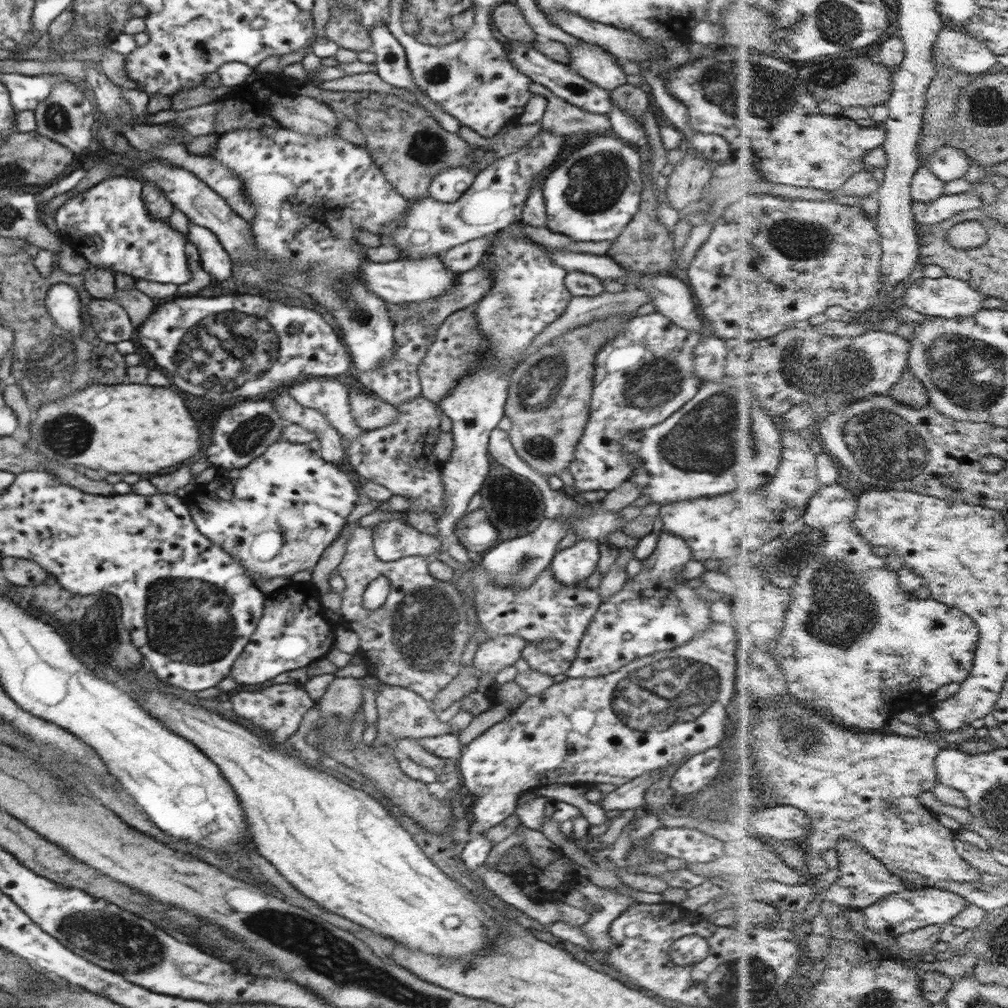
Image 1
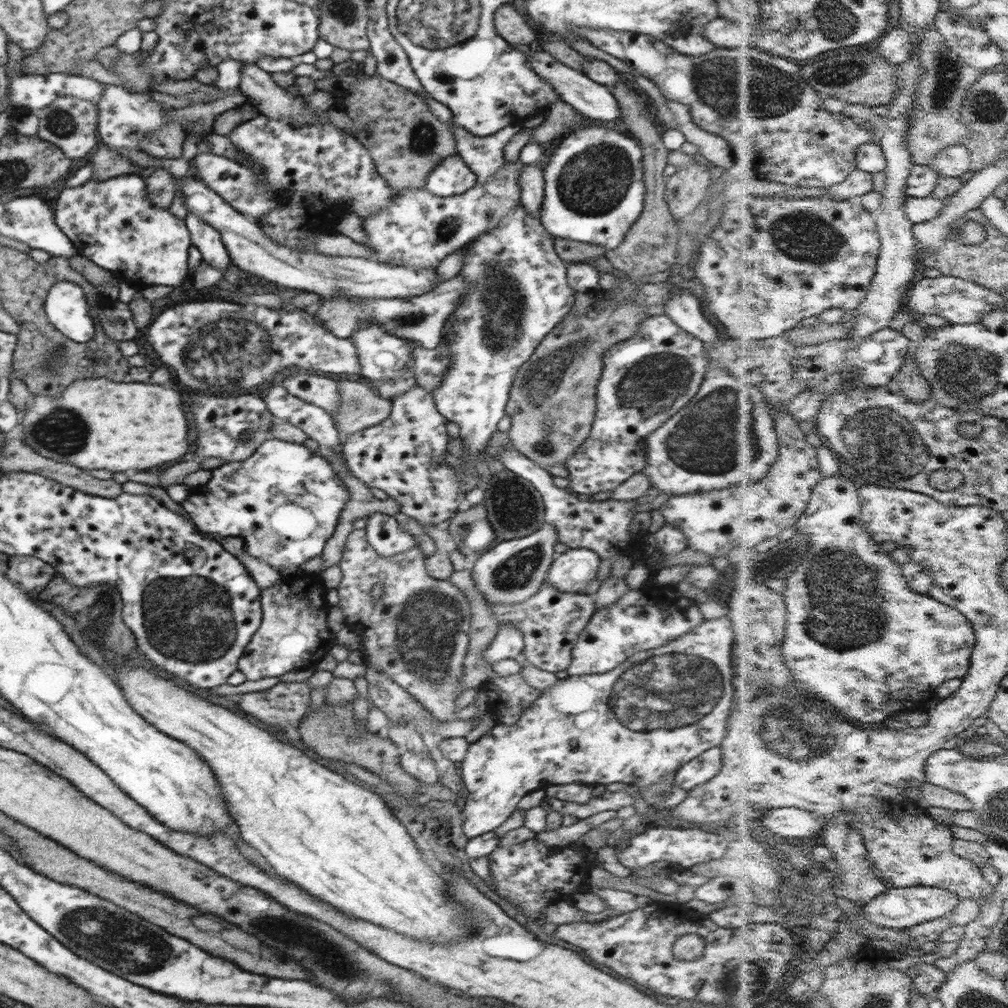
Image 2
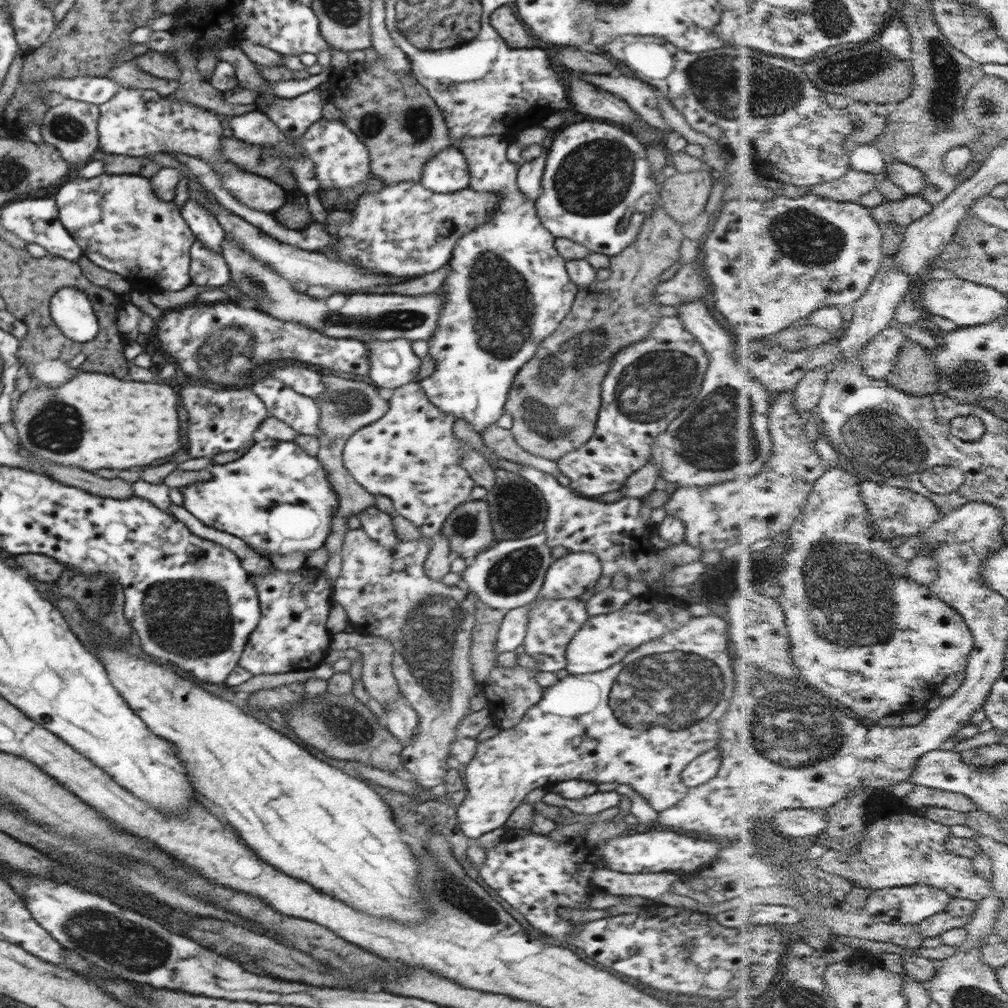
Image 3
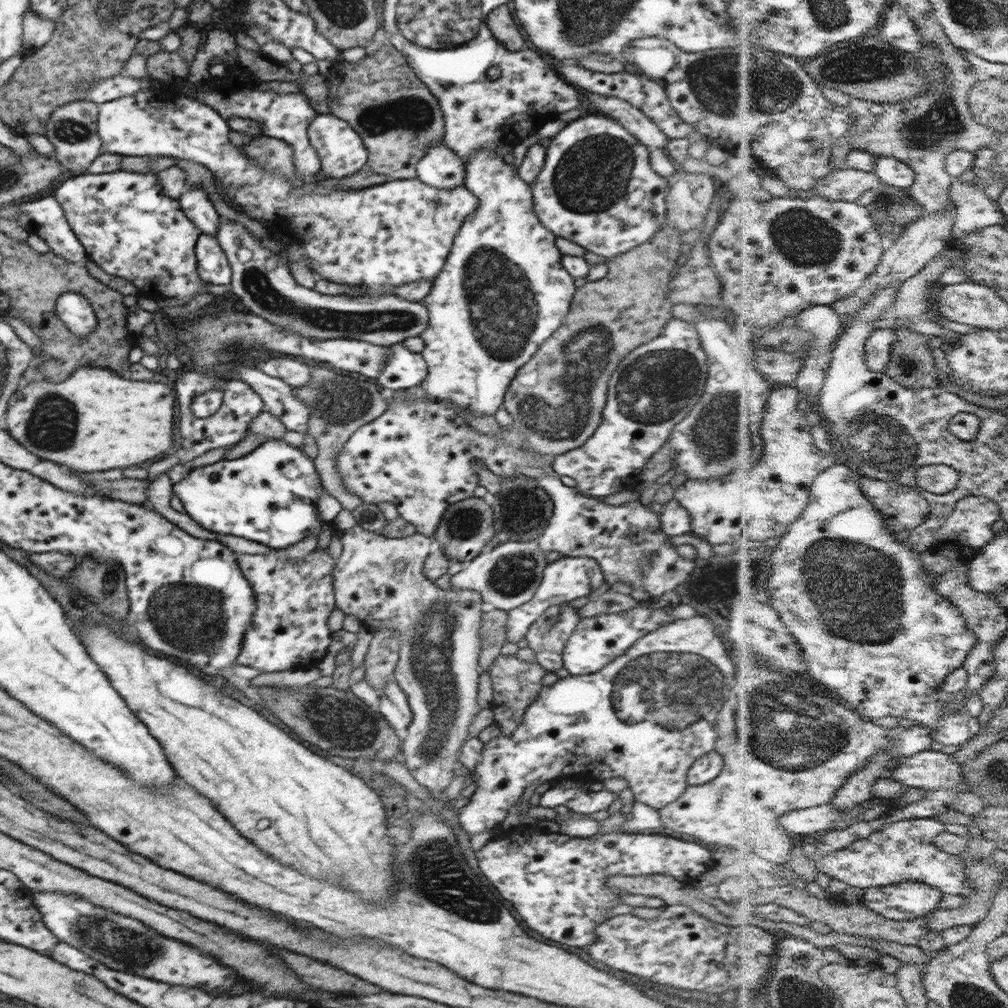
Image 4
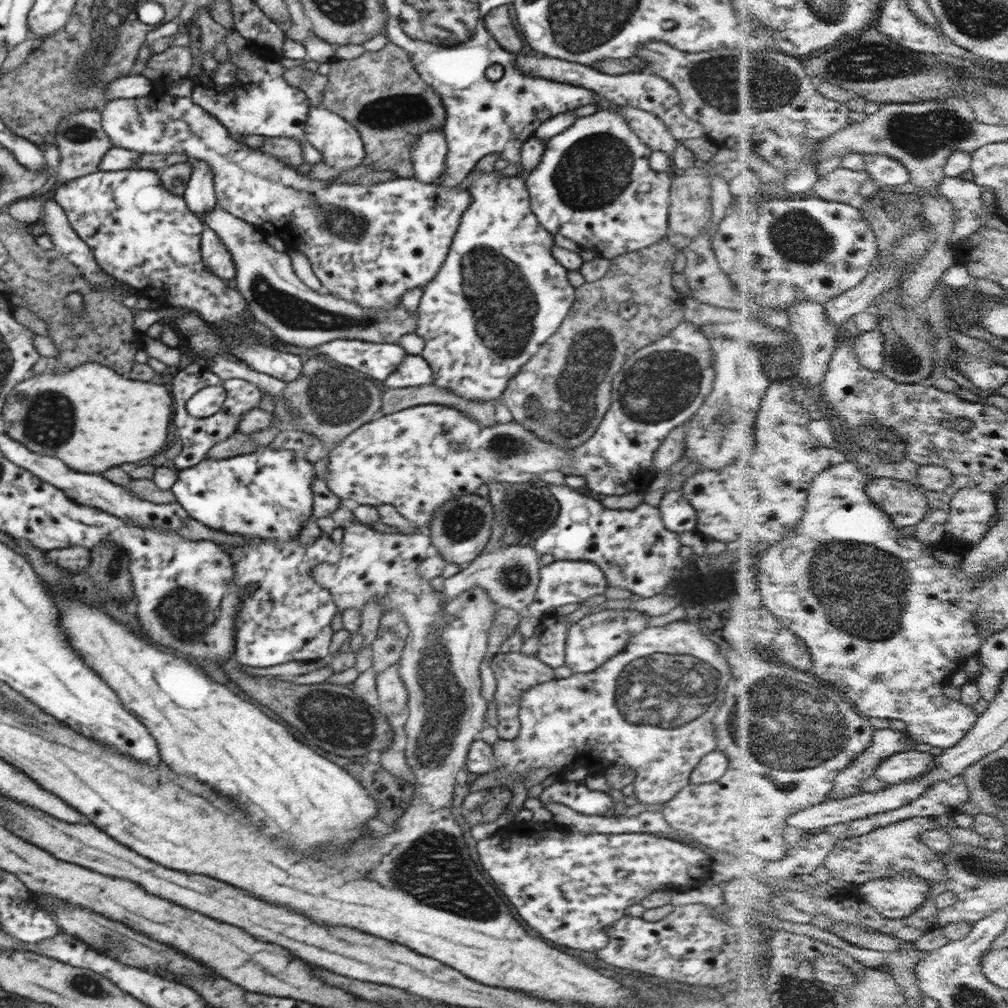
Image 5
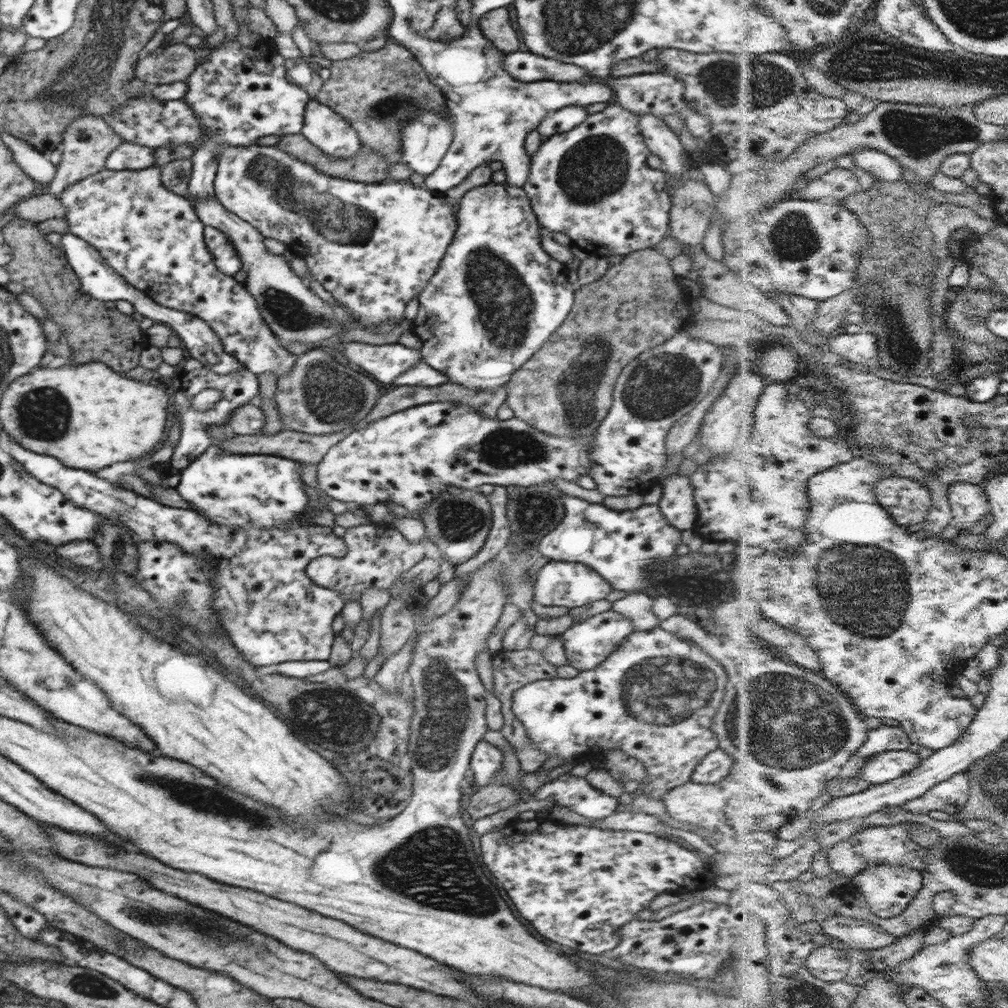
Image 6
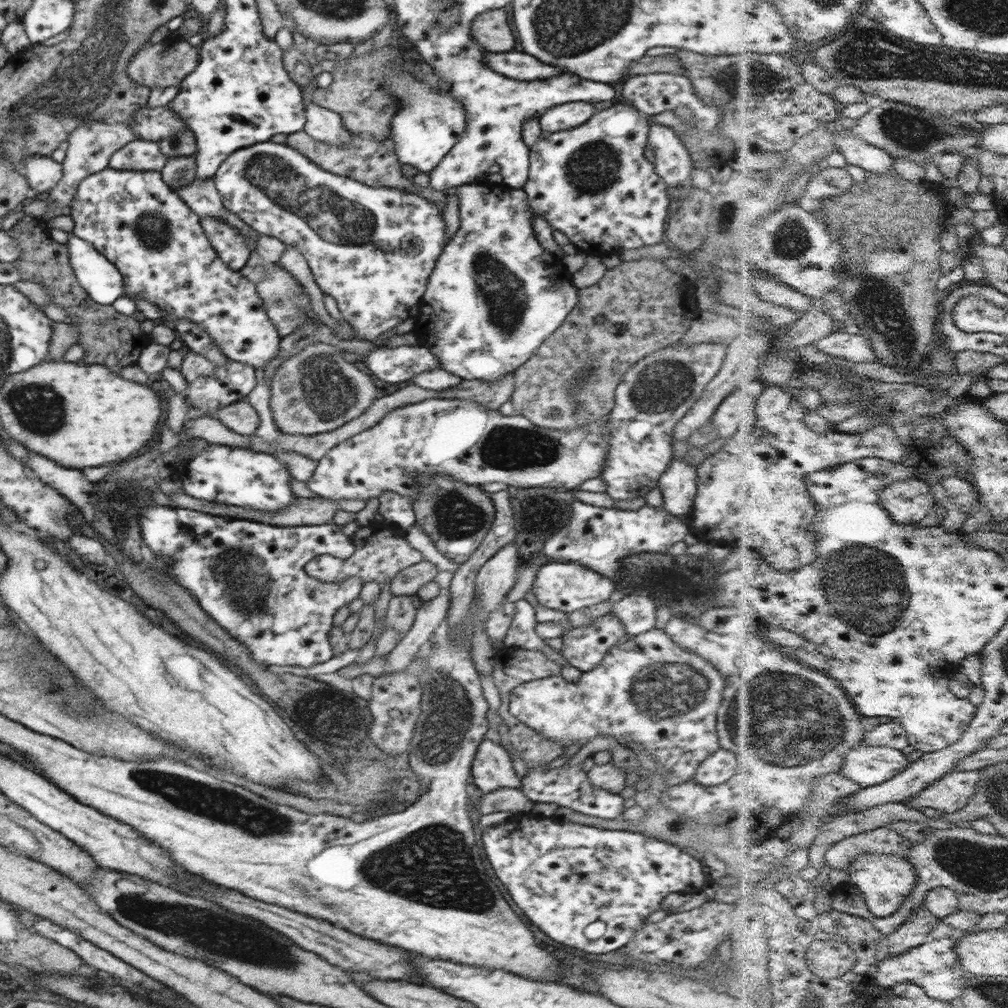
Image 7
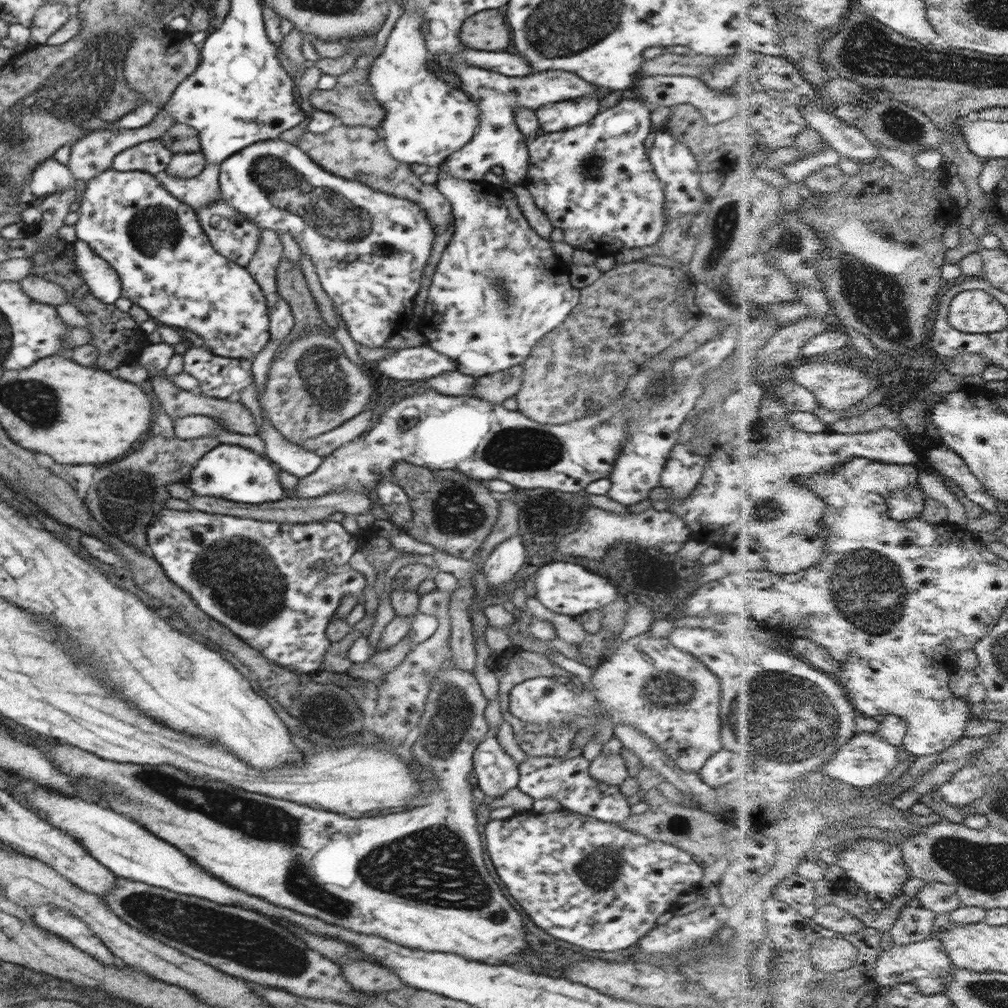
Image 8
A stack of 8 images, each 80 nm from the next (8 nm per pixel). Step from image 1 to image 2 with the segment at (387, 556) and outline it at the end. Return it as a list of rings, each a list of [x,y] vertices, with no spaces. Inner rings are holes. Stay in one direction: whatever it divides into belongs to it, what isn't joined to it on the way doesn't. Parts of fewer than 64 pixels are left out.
[[[386,510],[373,512],[366,517],[368,542],[380,556],[394,556],[418,547],[416,536],[400,528],[394,515]]]

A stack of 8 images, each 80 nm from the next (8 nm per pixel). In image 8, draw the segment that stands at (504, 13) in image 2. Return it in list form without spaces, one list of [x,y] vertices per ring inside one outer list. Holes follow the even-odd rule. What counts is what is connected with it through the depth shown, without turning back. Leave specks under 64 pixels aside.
[[[499,9],[483,10],[464,21],[459,37],[471,49],[504,51],[511,46],[508,28]]]

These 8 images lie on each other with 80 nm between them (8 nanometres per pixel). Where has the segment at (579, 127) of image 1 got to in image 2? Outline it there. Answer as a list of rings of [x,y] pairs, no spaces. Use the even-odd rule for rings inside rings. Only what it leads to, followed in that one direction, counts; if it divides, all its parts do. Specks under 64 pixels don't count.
[[[562,99],[550,104],[545,113],[545,119],[533,129],[533,142],[548,143],[553,138],[564,136],[576,126],[588,122],[588,117],[580,114],[574,107],[566,104]]]

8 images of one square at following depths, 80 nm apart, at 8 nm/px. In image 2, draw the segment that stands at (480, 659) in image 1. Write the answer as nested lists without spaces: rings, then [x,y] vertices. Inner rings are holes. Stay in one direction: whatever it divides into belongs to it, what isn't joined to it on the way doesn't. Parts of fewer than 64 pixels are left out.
[[[507,622],[504,626],[500,626],[496,637],[490,646],[482,652],[484,661],[494,662],[506,659],[514,659],[520,653],[523,653],[524,642],[522,633],[511,622]]]

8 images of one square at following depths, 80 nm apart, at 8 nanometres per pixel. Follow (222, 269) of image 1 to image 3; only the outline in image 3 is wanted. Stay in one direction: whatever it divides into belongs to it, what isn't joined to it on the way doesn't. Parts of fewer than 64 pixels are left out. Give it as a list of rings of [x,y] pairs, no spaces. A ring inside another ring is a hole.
[[[193,194],[181,208],[181,215],[202,245],[206,245],[205,247],[213,252],[223,254],[221,245],[225,238],[224,229],[220,227],[217,218],[198,203],[198,198],[194,198]]]

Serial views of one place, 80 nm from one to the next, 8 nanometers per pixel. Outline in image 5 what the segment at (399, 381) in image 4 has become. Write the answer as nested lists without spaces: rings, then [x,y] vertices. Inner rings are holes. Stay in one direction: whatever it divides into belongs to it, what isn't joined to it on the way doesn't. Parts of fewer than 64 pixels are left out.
[[[404,355],[399,367],[391,372],[380,385],[384,389],[432,385],[433,374],[429,364],[420,355]]]

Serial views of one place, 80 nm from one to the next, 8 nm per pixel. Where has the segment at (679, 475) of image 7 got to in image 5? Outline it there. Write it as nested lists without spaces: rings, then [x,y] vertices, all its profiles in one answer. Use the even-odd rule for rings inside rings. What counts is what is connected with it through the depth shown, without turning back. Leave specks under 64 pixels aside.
[[[683,487],[664,495],[658,508],[664,526],[670,532],[681,533],[696,530],[698,526],[696,509],[692,508],[683,495]]]

